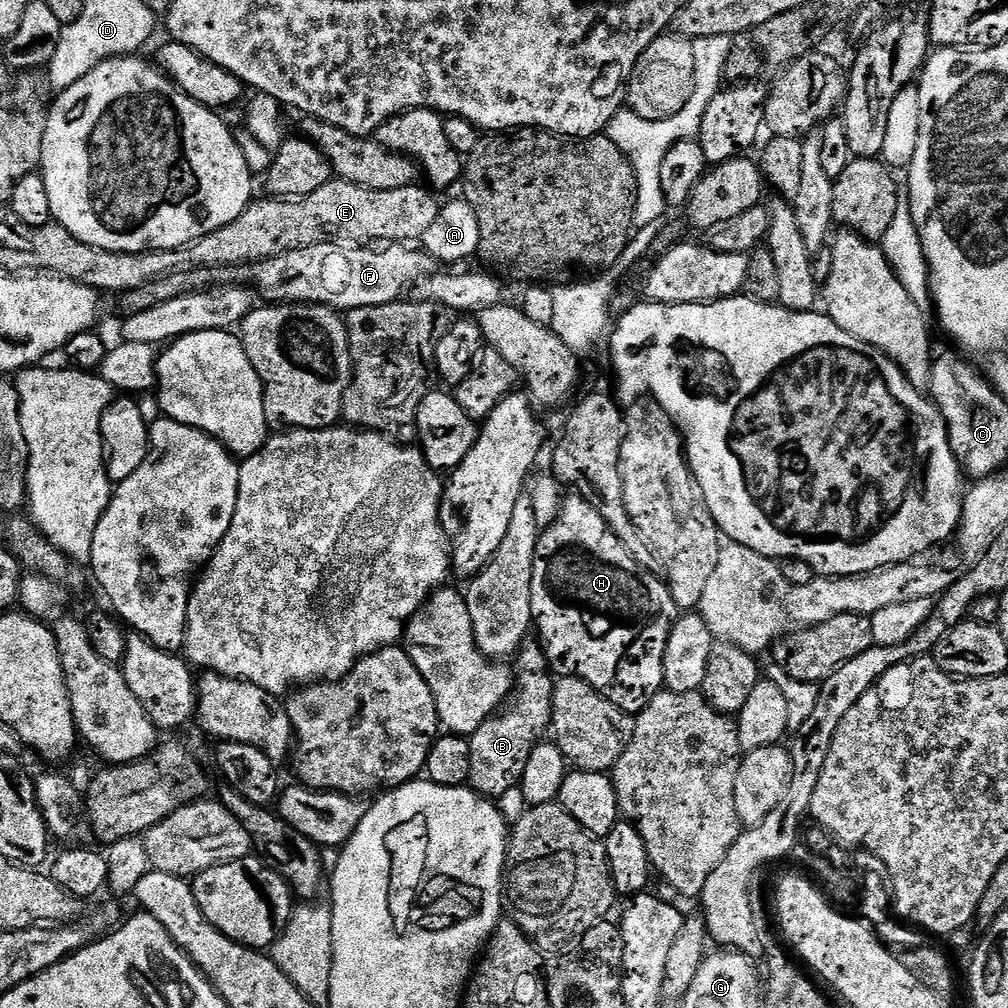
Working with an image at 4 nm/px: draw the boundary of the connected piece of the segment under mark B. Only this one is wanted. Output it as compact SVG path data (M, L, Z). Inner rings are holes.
M535 639L524 641L519 652L514 657L514 691L508 697L503 709L491 716L474 734L468 737L470 742L470 778L467 787L477 792L482 797L496 801L506 790L514 790L520 787L520 779L524 777L526 762L530 762L530 754L536 745L541 743L540 736L549 731L552 722L552 685L553 673L548 667L548 660L544 656L543 648L539 647Z

